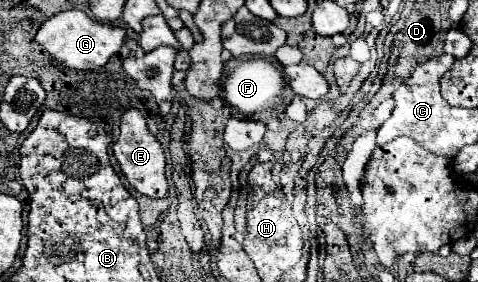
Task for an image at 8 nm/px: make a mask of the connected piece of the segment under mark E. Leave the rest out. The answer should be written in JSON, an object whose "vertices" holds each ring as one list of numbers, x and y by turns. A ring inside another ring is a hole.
{"vertices":[[132,108,122,114,120,136,112,150,114,150,114,158,120,164,122,174,126,176,128,184,136,192,140,192,142,196,148,196,148,198,164,198,166,196,168,182,166,182,166,174,164,174,164,166,166,166,164,152,162,152,162,146,158,144,158,140,148,132,146,118,144,118,142,110]]}

